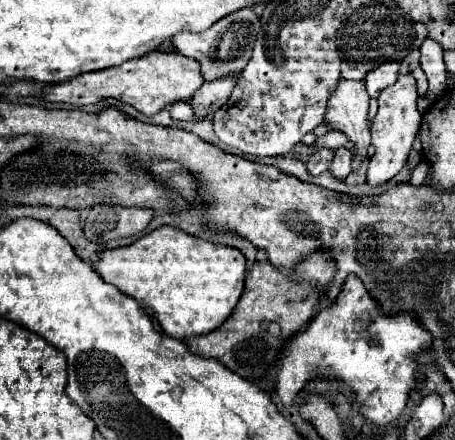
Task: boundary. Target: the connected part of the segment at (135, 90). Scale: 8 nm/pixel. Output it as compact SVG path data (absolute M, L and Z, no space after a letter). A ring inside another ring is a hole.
M151 52L141 58L127 60L119 66L111 66L105 70L95 70L87 74L79 74L67 82L55 84L47 88L47 100L51 102L71 102L77 106L95 104L101 98L117 98L133 108L137 108L145 116L153 116L159 110L169 110L175 102L191 102L193 94L205 84L201 74L201 64L195 58L187 58L177 52Z

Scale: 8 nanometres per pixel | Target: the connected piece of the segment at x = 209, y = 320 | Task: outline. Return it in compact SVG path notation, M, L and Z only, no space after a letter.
M161 226L129 246L105 250L95 270L123 294L133 296L169 336L189 340L213 332L231 316L243 294L247 260L233 246L205 242L183 230Z

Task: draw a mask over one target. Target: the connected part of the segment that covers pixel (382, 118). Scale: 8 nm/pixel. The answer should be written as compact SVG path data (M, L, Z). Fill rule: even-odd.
M413 74L399 76L397 82L389 88L385 88L379 96L379 110L371 124L371 144L375 146L375 154L371 156L369 170L367 170L367 182L371 186L383 184L391 180L407 162L407 156L411 152L413 138L421 126L421 114L417 110L417 82Z

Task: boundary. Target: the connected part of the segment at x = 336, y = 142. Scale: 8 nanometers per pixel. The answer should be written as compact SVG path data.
M328 131L324 136L317 138L312 145L304 145L299 142L293 147L292 152L308 152L312 154L321 148L332 148L333 150L336 150L341 146L349 148L352 147L352 144L347 140L347 137L343 133L339 131Z

